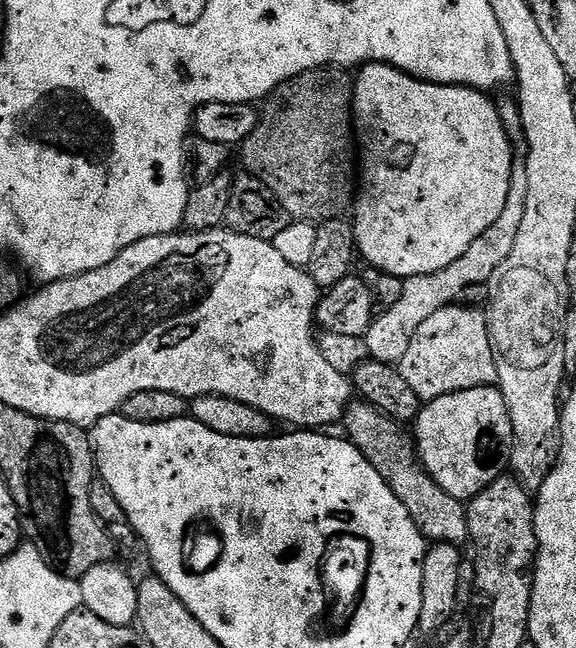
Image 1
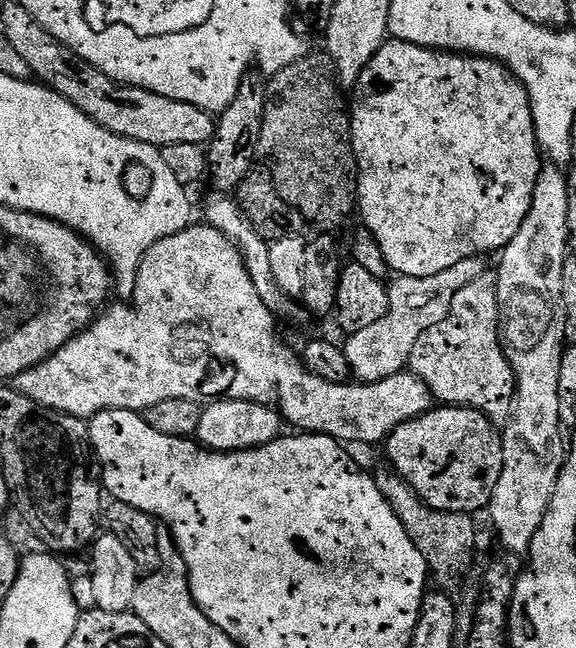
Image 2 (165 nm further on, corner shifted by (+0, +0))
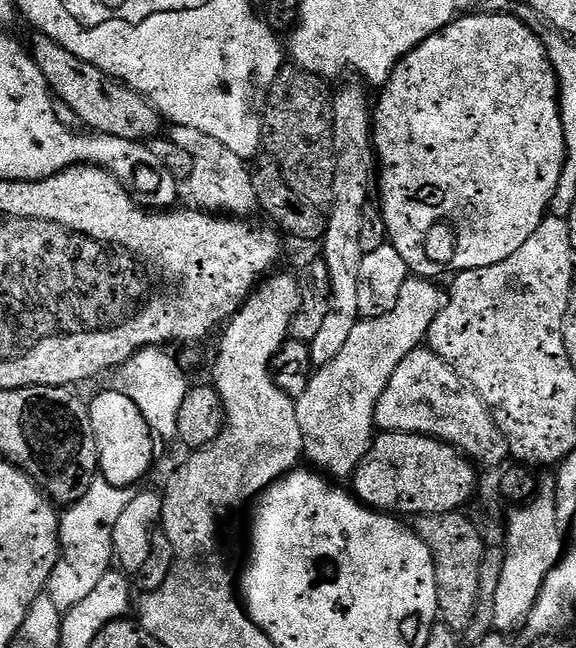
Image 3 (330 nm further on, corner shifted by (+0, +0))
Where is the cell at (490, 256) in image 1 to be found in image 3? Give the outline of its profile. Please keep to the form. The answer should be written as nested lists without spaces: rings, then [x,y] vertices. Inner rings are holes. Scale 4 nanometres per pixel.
[[[409,278],[402,286],[402,292],[394,310],[378,318],[359,320],[353,332],[350,333],[346,346],[342,346],[342,350],[338,353],[338,358],[334,358],[334,362],[317,367],[312,373],[310,386],[306,386],[306,394],[295,399],[298,430],[302,430],[304,443],[303,459],[317,464],[312,466],[319,469],[325,477],[336,482],[347,481],[367,454],[368,447],[374,439],[376,403],[378,398],[382,398],[382,390],[386,390],[394,370],[398,370],[401,362],[427,341],[430,326],[444,308],[446,296],[442,288],[440,292],[436,284],[439,283],[428,278]]]

